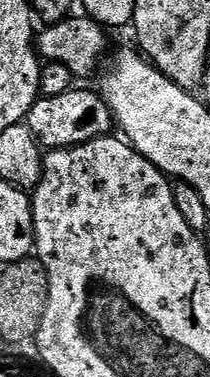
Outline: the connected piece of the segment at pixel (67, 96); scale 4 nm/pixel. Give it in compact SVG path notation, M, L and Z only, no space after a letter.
M72 88L61 96L41 96L29 108L25 125L44 151L63 150L66 146L80 146L94 138L110 135L113 130L111 109L105 104L102 94L91 90Z

